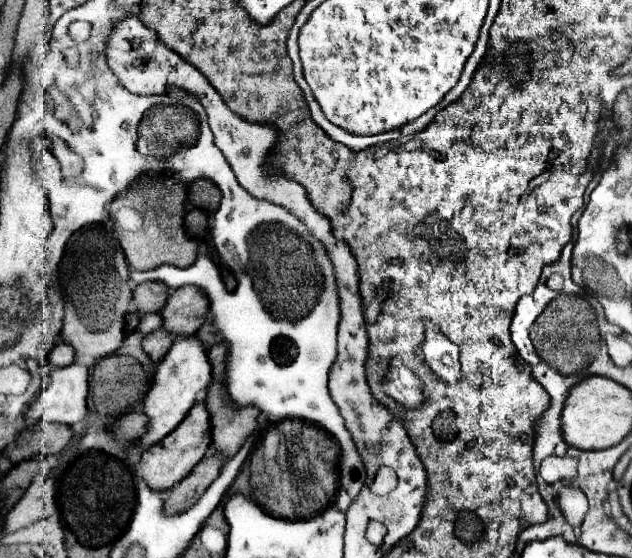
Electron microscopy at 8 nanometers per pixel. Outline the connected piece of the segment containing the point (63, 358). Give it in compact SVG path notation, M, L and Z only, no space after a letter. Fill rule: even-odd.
M60 342L60 344L56 344L54 346L54 350L50 352L50 366L68 366L68 364L72 364L74 362L74 348L70 346L70 344L66 344L66 342Z

